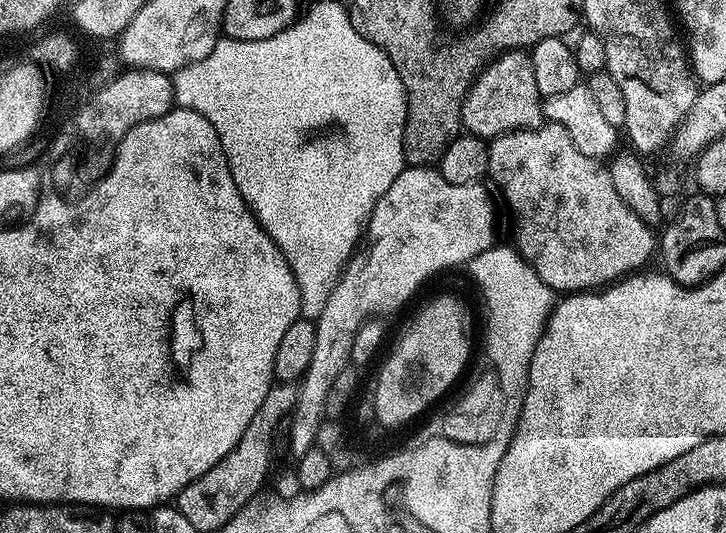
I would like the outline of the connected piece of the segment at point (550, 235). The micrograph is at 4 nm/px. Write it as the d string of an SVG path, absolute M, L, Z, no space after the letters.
M545 122L537 128L520 128L517 132L503 132L500 136L491 137L488 145L488 176L500 187L505 202L513 208L512 216L516 219L516 241L514 241L516 251L536 271L538 278L542 278L542 282L546 282L546 286L552 288L553 293L575 294L603 289L629 274L639 273L643 269L640 267L657 251L658 240L655 235L652 237L653 229L642 222L642 218L638 218L638 214L634 214L634 210L630 210L630 206L626 206L622 198L618 198L618 190L614 190L614 182L610 178L607 167L597 157L582 154L582 150L574 146L570 134L566 134L562 126Z

